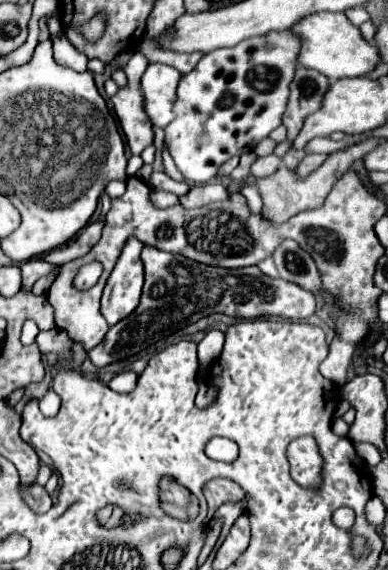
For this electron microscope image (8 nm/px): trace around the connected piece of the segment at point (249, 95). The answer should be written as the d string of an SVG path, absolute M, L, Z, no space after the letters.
M291 29L271 31L263 37L243 39L235 47L213 49L211 53L201 57L191 73L181 77L175 101L175 119L165 127L165 147L173 157L177 169L183 173L185 181L211 181L227 159L241 157L243 153L253 151L259 141L269 137L269 133L281 125L281 117L289 99L289 85L299 63L299 47L301 39Z

